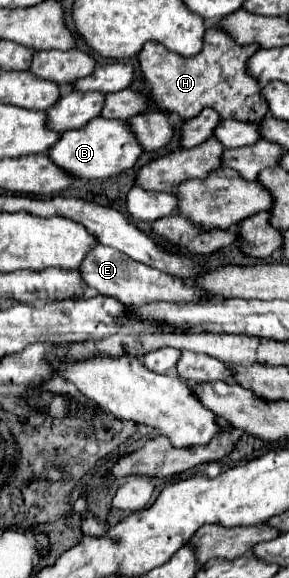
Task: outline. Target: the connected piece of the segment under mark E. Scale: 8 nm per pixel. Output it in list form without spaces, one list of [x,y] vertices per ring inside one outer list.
[[[94,245],[90,253],[84,257],[80,269],[78,269],[82,281],[88,287],[94,287],[98,293],[116,297],[122,303],[148,303],[144,299],[156,299],[156,301],[176,301],[176,303],[188,303],[188,301],[198,301],[204,297],[202,291],[198,291],[194,285],[188,281],[182,281],[174,275],[162,273],[154,267],[146,267],[144,263],[138,263],[134,259],[128,259],[122,255],[118,249],[104,247],[104,245]]]

